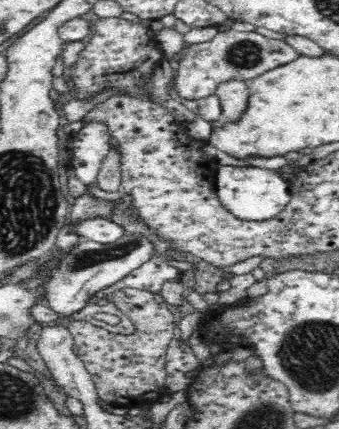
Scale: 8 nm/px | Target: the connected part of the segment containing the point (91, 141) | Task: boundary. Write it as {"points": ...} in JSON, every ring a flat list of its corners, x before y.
{"points":[[102,122,84,123,68,147,72,151,70,167,80,181,87,185,96,185,101,163,111,145,110,130]]}

